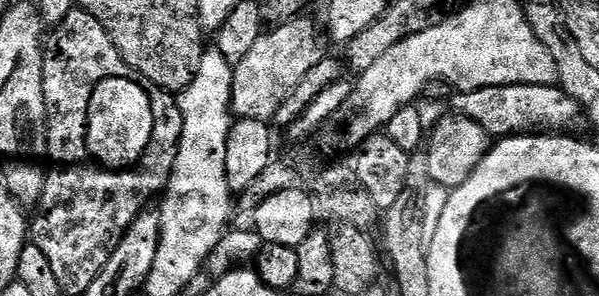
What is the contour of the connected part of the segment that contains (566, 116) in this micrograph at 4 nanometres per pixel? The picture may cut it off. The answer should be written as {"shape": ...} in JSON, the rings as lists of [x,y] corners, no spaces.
{"shape":[[[510,84],[478,88],[473,92],[455,92],[448,101],[455,114],[474,119],[488,135],[503,139],[515,135],[534,135],[571,132],[583,120],[583,109],[559,86],[540,84]]]}

